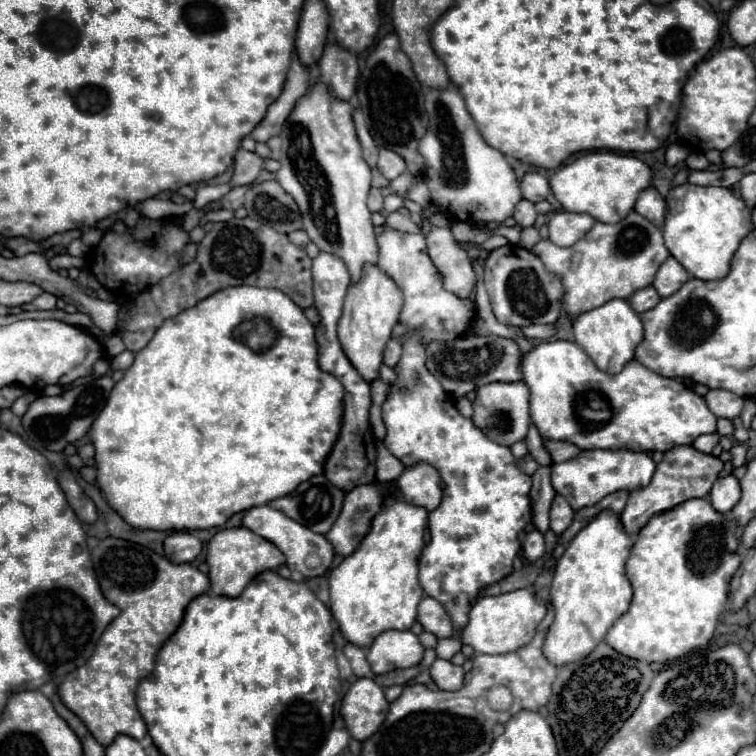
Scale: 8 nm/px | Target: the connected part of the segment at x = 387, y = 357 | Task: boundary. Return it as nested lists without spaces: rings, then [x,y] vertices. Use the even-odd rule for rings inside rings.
[[[391,338],[391,340],[387,342],[387,346],[385,346],[383,362],[393,368],[393,366],[399,362],[399,358],[401,358],[401,342],[395,340],[395,338]]]

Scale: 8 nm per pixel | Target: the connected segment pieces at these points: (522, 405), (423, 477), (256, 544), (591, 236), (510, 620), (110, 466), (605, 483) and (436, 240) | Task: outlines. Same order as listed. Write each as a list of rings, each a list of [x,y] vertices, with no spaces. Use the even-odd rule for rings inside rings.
[[[491,382],[475,390],[473,400],[473,424],[493,442],[501,446],[513,446],[525,440],[531,416],[529,416],[529,386],[525,382]]]
[[[427,464],[405,468],[405,472],[397,478],[397,488],[405,502],[413,502],[413,506],[425,506],[429,512],[435,510],[443,498],[439,474]]]
[[[227,528],[219,530],[207,548],[207,564],[209,564],[209,580],[211,580],[211,594],[221,596],[239,596],[247,582],[255,578],[259,572],[275,570],[277,566],[285,564],[285,556],[281,550],[277,550],[275,544],[261,538],[259,534],[253,534],[249,528]]]
[[[631,212],[619,224],[595,222],[593,228],[569,248],[559,248],[549,240],[541,240],[531,248],[531,252],[541,258],[549,274],[557,274],[557,278],[561,278],[565,290],[561,308],[569,318],[577,318],[577,314],[593,310],[613,298],[627,300],[637,290],[651,286],[657,266],[669,258],[663,232],[637,212]]]
[[[529,588],[507,592],[501,596],[479,598],[471,608],[469,624],[463,630],[461,642],[469,644],[477,654],[509,654],[525,646],[537,634],[539,622],[545,618],[547,608],[535,600],[535,594]]]
[[[235,286],[219,290],[189,310],[169,318],[163,326],[155,332],[151,342],[135,354],[135,362],[127,368],[125,376],[113,386],[111,396],[107,398],[105,408],[95,418],[89,436],[95,446],[95,468],[97,468],[97,484],[109,502],[109,506],[133,528],[141,530],[159,530],[159,532],[173,532],[173,530],[209,530],[215,526],[223,526],[233,514],[249,510],[253,506],[263,506],[275,498],[291,494],[301,482],[317,476],[323,472],[323,464],[327,454],[331,452],[339,428],[341,428],[341,414],[343,414],[343,386],[331,374],[323,374],[317,366],[317,344],[315,344],[315,328],[303,314],[303,310],[283,292],[274,288],[255,288],[255,286]],[[251,316],[267,318],[277,330],[279,338],[275,346],[265,352],[257,354],[241,342],[231,338],[233,328]]]
[[[585,450],[581,456],[553,464],[551,466],[551,482],[557,494],[561,494],[573,510],[581,510],[597,504],[601,498],[617,492],[617,490],[639,490],[647,486],[653,478],[655,462],[649,454],[631,452],[631,450]]]
[[[431,228],[427,234],[427,250],[433,264],[445,276],[443,286],[459,296],[471,296],[475,286],[475,272],[469,254],[455,242],[449,228]]]

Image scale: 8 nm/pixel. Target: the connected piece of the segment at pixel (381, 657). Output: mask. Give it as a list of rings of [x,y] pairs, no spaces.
[[[387,630],[375,638],[369,648],[369,666],[373,674],[417,666],[423,658],[423,646],[411,630]]]

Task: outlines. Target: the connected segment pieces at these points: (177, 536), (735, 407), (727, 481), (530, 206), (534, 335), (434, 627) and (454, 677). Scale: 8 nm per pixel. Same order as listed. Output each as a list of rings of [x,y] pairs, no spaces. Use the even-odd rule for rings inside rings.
[[[173,532],[165,538],[165,558],[169,562],[191,564],[201,554],[201,542],[189,532]]]
[[[709,390],[705,394],[705,402],[717,418],[729,418],[729,420],[737,418],[743,408],[743,398],[729,390]]]
[[[731,474],[725,478],[719,478],[709,492],[709,500],[711,500],[713,508],[721,514],[731,512],[733,506],[739,502],[739,498],[741,498],[741,488],[739,488],[737,478]]]
[[[521,200],[517,206],[515,206],[515,214],[513,218],[517,220],[517,224],[521,228],[527,228],[527,226],[533,226],[535,220],[537,220],[537,210],[535,210],[535,204],[529,202],[529,200]]]
[[[533,324],[533,326],[525,326],[523,328],[523,336],[525,338],[531,338],[531,340],[547,340],[549,336],[555,334],[555,326],[539,326],[539,324]]]
[[[425,596],[419,602],[417,622],[423,626],[425,632],[435,634],[437,638],[449,638],[451,636],[451,620],[449,620],[447,612],[443,610],[443,606],[437,600],[433,600],[429,596]]]
[[[435,660],[431,666],[431,678],[441,690],[459,690],[463,686],[463,668],[447,660]]]

